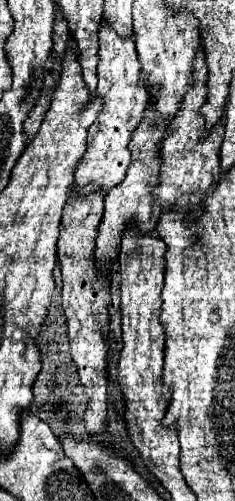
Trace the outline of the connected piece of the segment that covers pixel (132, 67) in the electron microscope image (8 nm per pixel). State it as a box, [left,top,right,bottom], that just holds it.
[71,22,147,196]

